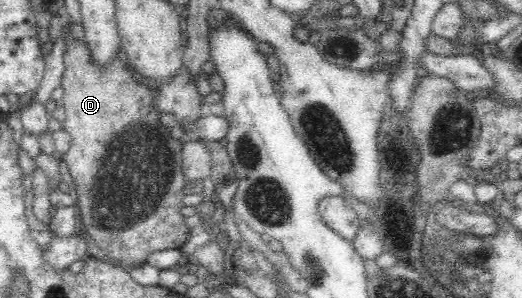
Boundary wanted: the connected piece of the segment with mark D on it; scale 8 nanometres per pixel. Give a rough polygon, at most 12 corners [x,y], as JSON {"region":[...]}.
{"region":[[68,39],[62,159],[100,254],[191,237],[157,91]]}

